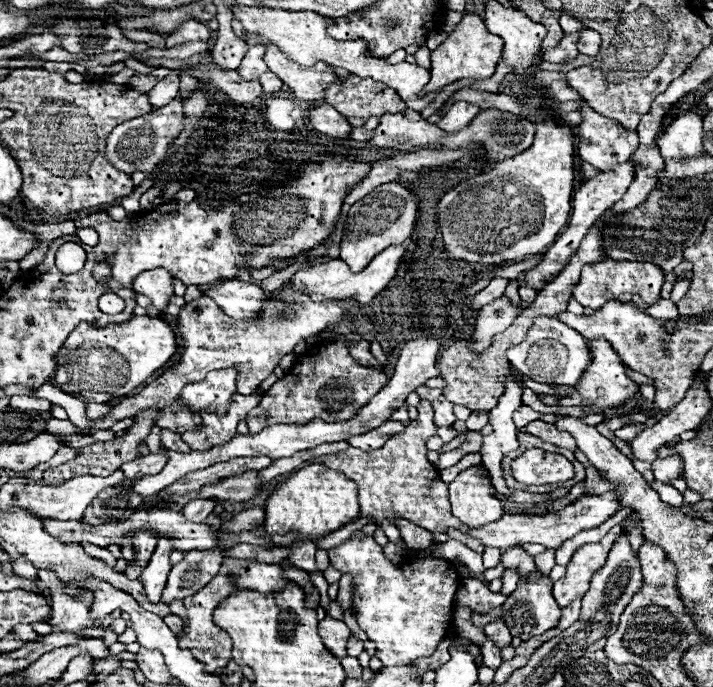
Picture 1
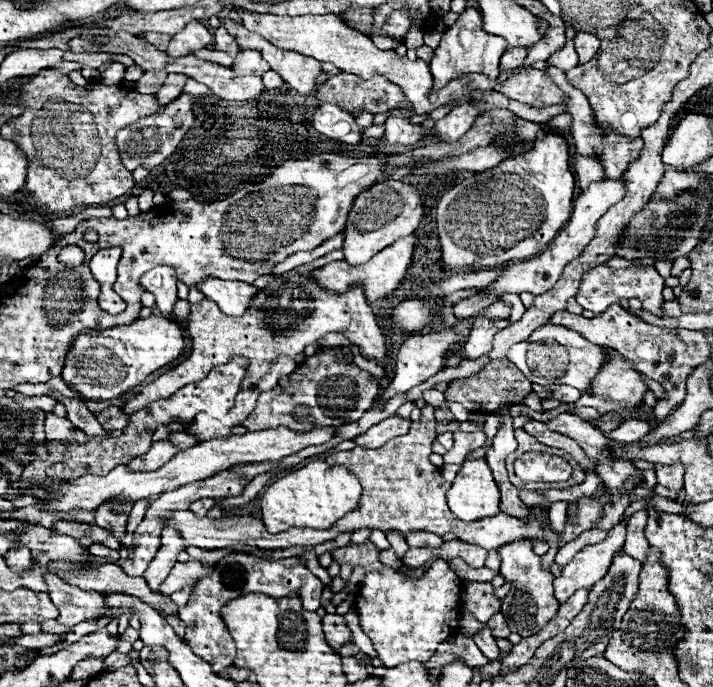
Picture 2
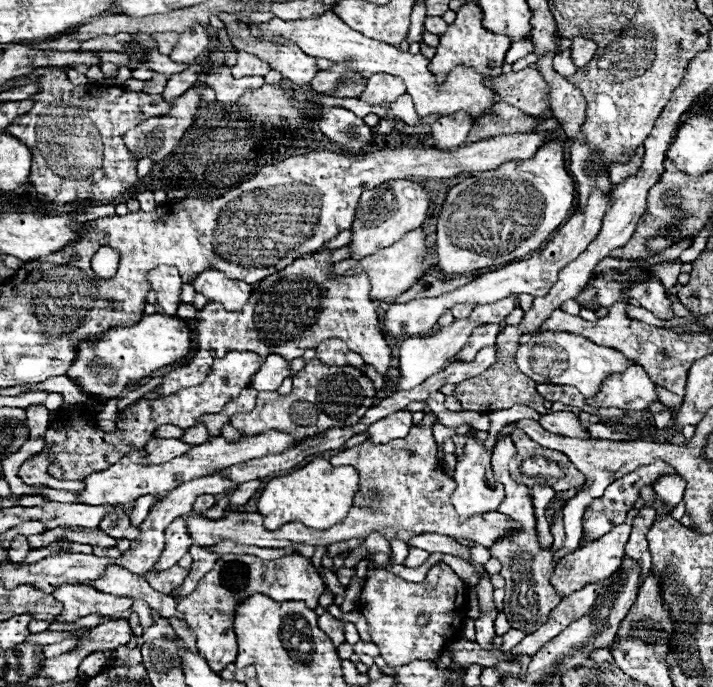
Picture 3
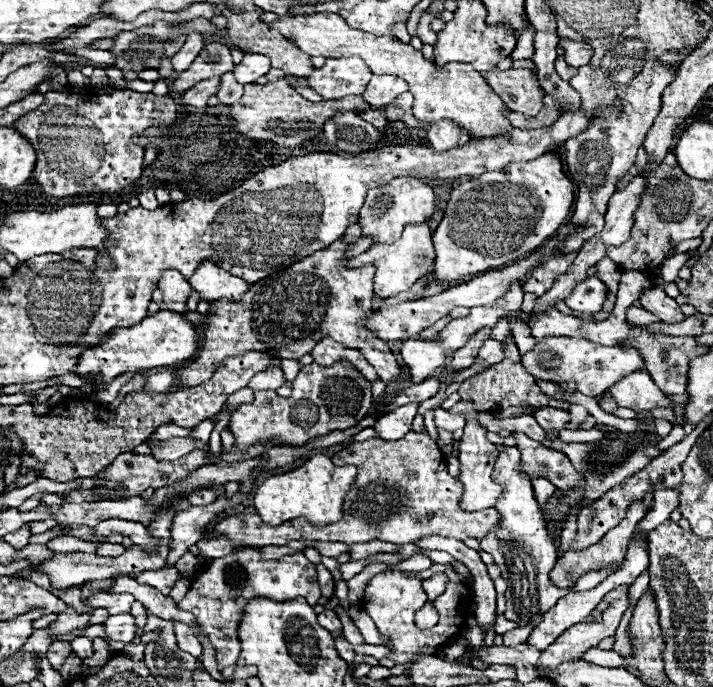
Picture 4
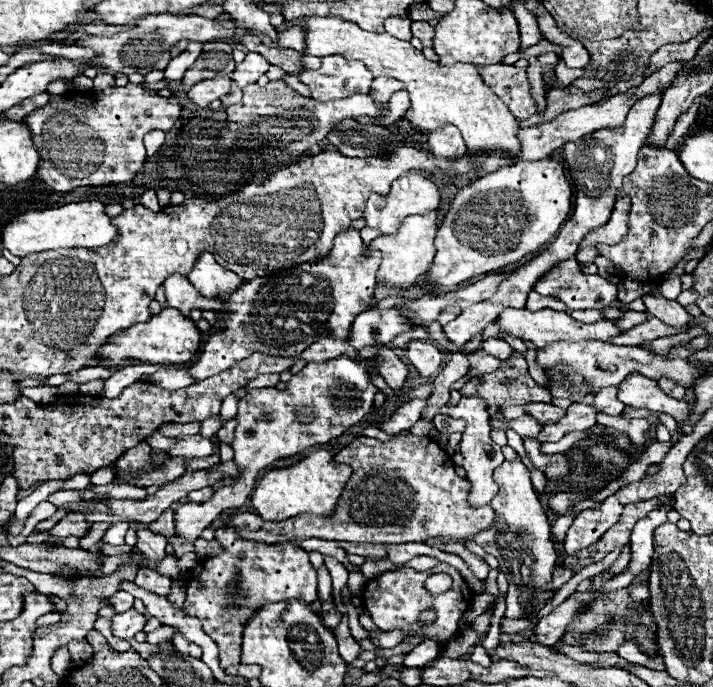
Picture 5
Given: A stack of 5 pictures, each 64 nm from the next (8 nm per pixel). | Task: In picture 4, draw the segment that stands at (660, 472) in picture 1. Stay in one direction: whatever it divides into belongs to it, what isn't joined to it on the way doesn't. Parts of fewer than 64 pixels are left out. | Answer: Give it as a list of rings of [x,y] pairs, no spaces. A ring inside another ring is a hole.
[[[680,486],[672,488],[672,490],[656,490],[652,510],[646,514],[646,518],[642,518],[638,522],[638,532],[644,536],[644,542],[648,538],[648,532],[654,530],[656,526],[660,526],[664,520],[668,520],[672,510],[678,506],[678,490],[680,490]]]

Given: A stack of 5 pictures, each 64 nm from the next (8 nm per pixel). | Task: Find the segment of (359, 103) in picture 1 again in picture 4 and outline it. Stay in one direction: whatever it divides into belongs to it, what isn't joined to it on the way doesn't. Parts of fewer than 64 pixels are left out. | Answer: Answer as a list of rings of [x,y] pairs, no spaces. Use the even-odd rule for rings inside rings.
[[[372,76],[364,92],[364,98],[372,106],[380,108],[390,104],[394,98],[398,98],[404,92],[408,92],[408,84],[398,76]]]

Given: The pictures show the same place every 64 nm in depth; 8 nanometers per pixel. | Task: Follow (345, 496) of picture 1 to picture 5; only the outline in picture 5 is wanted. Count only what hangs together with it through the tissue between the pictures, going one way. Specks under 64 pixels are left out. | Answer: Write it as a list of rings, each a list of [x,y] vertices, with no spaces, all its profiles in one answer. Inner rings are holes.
[[[316,450],[292,466],[266,472],[254,488],[252,506],[264,520],[286,520],[304,512],[330,516],[350,474],[352,468],[348,464],[338,464],[328,450]]]

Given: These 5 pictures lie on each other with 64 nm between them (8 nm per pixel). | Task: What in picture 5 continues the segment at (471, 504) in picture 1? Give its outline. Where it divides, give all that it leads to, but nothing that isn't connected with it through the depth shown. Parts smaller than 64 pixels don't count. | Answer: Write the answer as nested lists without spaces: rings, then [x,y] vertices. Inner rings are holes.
[[[462,396],[458,406],[448,410],[448,412],[450,412],[450,416],[462,418],[466,422],[466,430],[464,430],[462,440],[460,440],[460,454],[464,456],[462,468],[466,470],[466,480],[472,486],[468,500],[472,502],[472,506],[486,506],[486,504],[490,504],[490,500],[498,492],[498,486],[492,480],[492,474],[494,474],[496,466],[500,466],[500,462],[504,462],[500,446],[496,446],[490,438],[490,414],[486,410],[486,404],[480,396]]]

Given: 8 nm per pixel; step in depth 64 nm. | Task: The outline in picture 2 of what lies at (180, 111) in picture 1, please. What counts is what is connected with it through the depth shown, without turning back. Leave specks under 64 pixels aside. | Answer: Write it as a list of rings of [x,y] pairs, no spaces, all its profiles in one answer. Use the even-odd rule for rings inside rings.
[[[182,94],[180,98],[176,98],[170,104],[166,104],[166,108],[160,110],[158,114],[140,118],[138,122],[130,124],[128,128],[122,128],[116,134],[116,144],[120,148],[124,166],[128,170],[134,170],[136,166],[146,166],[148,170],[152,170],[154,166],[162,164],[176,150],[176,146],[180,144],[184,134],[192,128],[192,124],[194,124],[192,106],[194,106],[194,96]]]

